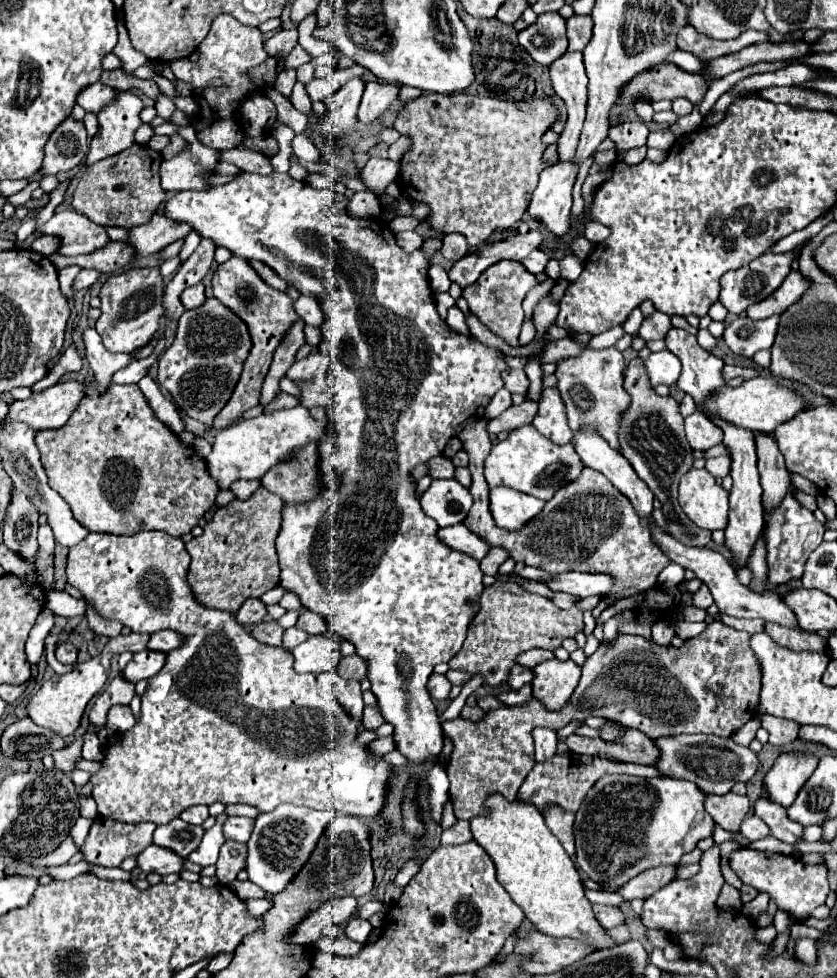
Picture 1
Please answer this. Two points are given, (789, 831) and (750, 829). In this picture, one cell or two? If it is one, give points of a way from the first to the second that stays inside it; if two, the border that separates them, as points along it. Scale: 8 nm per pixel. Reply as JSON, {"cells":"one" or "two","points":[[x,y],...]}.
{"cells":"two","points":[[751,813],[753,815],[758,816],[758,818],[764,820],[764,822],[768,825],[768,828],[770,828],[771,834]]}

